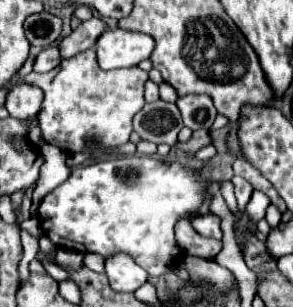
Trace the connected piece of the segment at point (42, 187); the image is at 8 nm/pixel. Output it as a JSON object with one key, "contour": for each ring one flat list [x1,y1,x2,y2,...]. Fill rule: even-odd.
{"contour":[[43,144,41,150,43,150,45,164,41,166,39,184,37,184,35,192,33,192,33,202,35,204,39,204,45,194,49,194,53,188,57,188,71,174,71,168,65,166,67,152,63,152,55,144]]}

